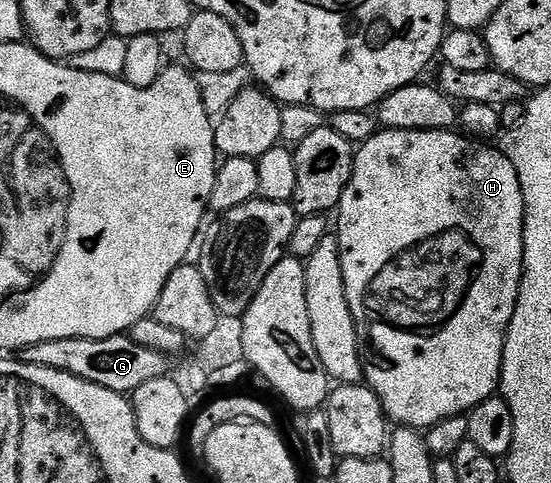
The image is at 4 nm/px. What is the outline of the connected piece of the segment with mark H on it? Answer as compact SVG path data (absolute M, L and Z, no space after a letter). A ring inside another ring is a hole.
M392 128L379 130L374 136L358 145L353 174L349 178L349 186L345 186L345 194L341 198L337 209L337 217L339 216L337 235L339 238L339 253L341 254L341 270L345 282L345 298L349 302L349 310L353 314L353 322L359 335L359 356L363 359L363 378L367 387L374 390L377 398L381 398L381 406L385 410L388 421L404 428L426 430L445 418L467 416L477 405L485 402L489 397L496 395L500 391L499 377L503 374L503 347L507 337L507 327L511 325L511 319L515 313L517 298L519 297L519 287L523 281L523 187L519 181L517 170L513 166L511 159L507 157L506 151L499 149L498 152L497 149L491 147L495 146L487 142L480 142L474 138L468 138L455 130L445 132L441 130L393 130Z

